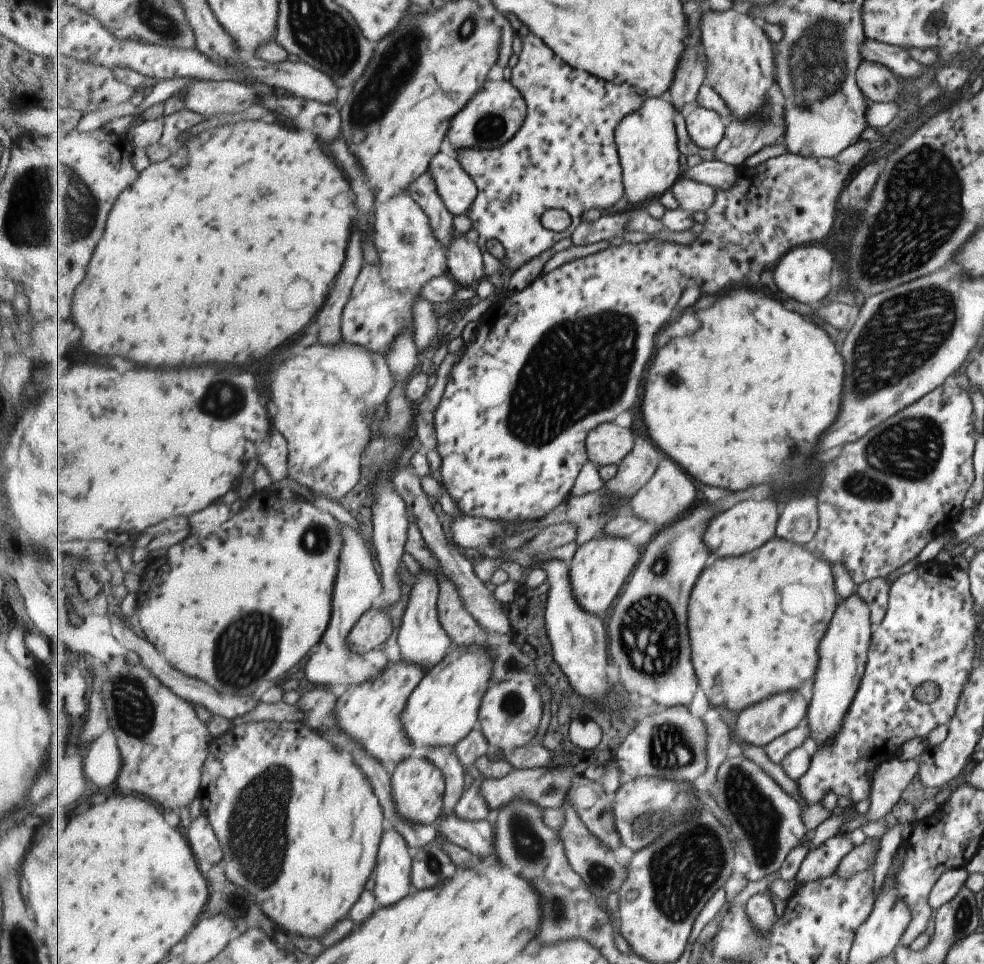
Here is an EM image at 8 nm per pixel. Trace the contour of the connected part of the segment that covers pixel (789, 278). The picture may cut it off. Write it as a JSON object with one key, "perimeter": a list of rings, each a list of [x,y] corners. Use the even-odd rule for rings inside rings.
{"perimeter":[[[815,244],[795,247],[790,250],[774,267],[777,286],[789,294],[791,298],[799,302],[815,306],[821,302],[821,298],[829,292],[829,272],[833,266],[831,254]]]}

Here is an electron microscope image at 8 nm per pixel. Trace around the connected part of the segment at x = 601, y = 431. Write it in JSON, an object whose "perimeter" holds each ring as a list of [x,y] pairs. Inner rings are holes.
{"perimeter":[[[614,423],[600,424],[587,436],[589,458],[599,466],[617,465],[634,450],[637,437],[631,429]]]}

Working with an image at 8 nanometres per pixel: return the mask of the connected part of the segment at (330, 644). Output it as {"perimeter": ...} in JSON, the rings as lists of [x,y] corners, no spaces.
{"perimeter":[[[342,526],[344,545],[340,555],[338,580],[334,590],[334,606],[330,626],[323,635],[321,642],[313,651],[305,665],[305,677],[317,685],[331,685],[336,689],[358,685],[366,680],[380,675],[390,663],[385,652],[379,650],[368,653],[356,653],[349,650],[349,629],[365,616],[366,612],[375,605],[384,593],[384,584],[379,574],[375,572],[377,563],[371,557],[371,550],[365,538],[359,532]]]}

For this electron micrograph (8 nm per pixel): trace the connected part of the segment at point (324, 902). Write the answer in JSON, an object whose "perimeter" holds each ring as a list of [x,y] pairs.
{"perimeter":[[[253,721],[233,726],[226,734],[214,738],[210,744],[210,755],[207,757],[203,770],[202,793],[200,794],[202,812],[208,816],[209,822],[221,841],[226,862],[226,875],[232,883],[251,892],[269,918],[273,918],[277,924],[281,924],[289,932],[301,934],[301,936],[321,938],[325,932],[329,932],[327,928],[333,928],[339,920],[343,920],[351,912],[351,906],[355,906],[355,902],[365,890],[367,880],[375,872],[379,847],[384,835],[383,830],[388,825],[383,805],[379,804],[379,798],[375,796],[375,790],[369,778],[355,764],[353,756],[349,756],[348,753],[345,756],[345,752],[339,752],[339,750],[343,749],[301,721]]]}

